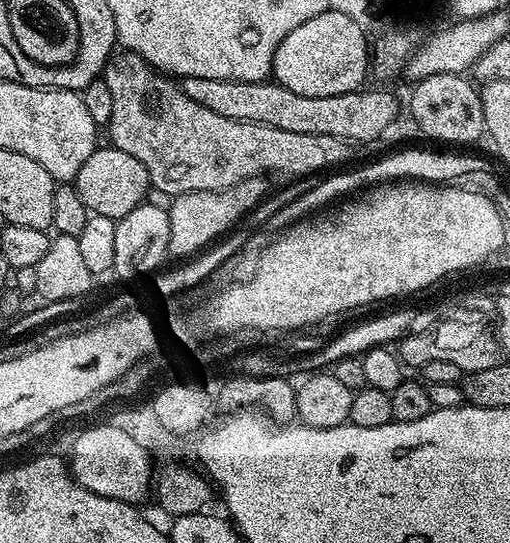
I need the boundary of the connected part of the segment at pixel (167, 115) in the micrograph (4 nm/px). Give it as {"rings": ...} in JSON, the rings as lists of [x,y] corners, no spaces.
{"rings":[[[118,50],[110,55],[105,64],[103,78],[111,89],[111,121],[107,125],[108,142],[131,153],[147,169],[154,192],[162,191],[166,197],[191,193],[192,191],[221,191],[256,175],[291,175],[287,177],[312,176],[321,173],[325,166],[336,168],[349,155],[350,144],[339,137],[312,135],[311,133],[287,133],[287,129],[271,129],[271,125],[259,125],[247,121],[235,121],[231,117],[219,117],[183,93],[180,82],[152,67],[144,57],[133,51]]]}

